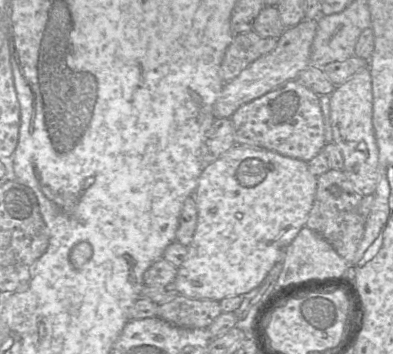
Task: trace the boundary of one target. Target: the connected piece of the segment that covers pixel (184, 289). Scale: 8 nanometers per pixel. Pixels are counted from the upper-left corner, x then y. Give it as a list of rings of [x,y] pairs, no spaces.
[[[235,145],[205,165],[193,193],[198,209],[196,230],[173,287],[184,297],[220,302],[227,297],[243,296],[259,286],[306,225],[316,188],[317,177],[310,173],[307,162],[266,149]]]

